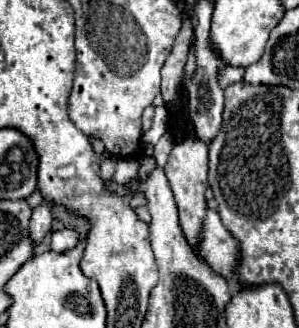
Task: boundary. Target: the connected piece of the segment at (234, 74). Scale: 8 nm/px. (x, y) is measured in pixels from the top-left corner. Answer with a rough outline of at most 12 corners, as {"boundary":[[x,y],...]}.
{"boundary":[[227,67],[217,75],[219,85],[227,85],[243,79],[243,67]]}

